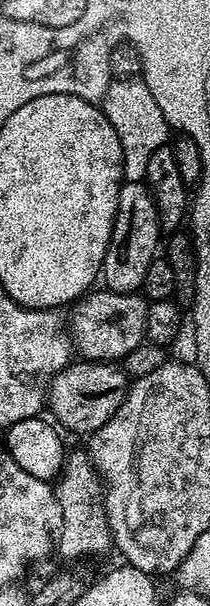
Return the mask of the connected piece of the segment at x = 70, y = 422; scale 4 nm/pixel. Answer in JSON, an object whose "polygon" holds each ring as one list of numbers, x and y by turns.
{"polygon":[[80,359,68,364,51,379,46,407,49,412,51,408,50,415,64,429,67,427,71,432,90,434,105,426,105,422,117,414,121,402,127,397,128,387,129,377,118,363]]}

